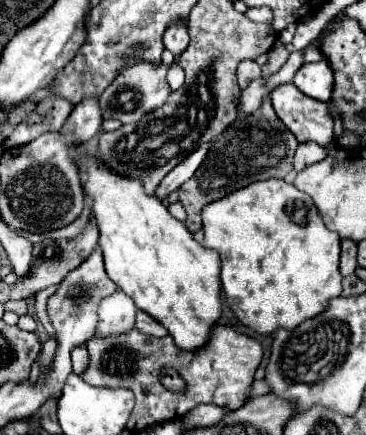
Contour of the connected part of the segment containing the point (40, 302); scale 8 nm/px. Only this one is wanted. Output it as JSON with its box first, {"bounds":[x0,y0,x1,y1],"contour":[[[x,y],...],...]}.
{"bounds":[35,285,59,339],"contour":[[[59,285],[55,286],[50,286],[49,288],[46,288],[45,290],[39,291],[35,295],[35,311],[38,320],[43,324],[45,330],[50,336],[53,336],[55,339],[57,338],[56,336],[56,331],[53,328],[49,316],[47,314],[47,299],[49,296],[54,294],[59,288]]]}

